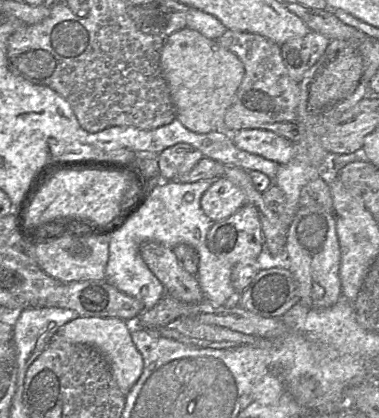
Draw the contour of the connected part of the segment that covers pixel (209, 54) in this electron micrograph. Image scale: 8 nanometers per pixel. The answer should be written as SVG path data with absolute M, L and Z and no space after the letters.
M184 28L182 30L179 30L171 35L169 35L166 39L165 42L163 44L162 50L161 50L161 54L160 54L160 65L161 65L161 70L163 73L163 76L167 82L168 88L169 88L169 92L170 92L170 96L171 96L171 100L173 102L174 108L175 108L175 112L176 112L176 118L190 131L195 132L195 133L199 133L199 134L205 134L205 133L209 133L212 131L220 131L224 134L227 135L232 135L232 132L237 132L237 131L228 131L225 129L225 125L224 125L224 117L225 114L228 110L228 108L230 107L234 96L244 78L245 75L245 68L243 63L241 62L241 60L232 52L230 52L229 50L223 48L217 41L206 38L205 36L203 36L201 33L199 33L196 30L193 29L189 29L189 28Z

